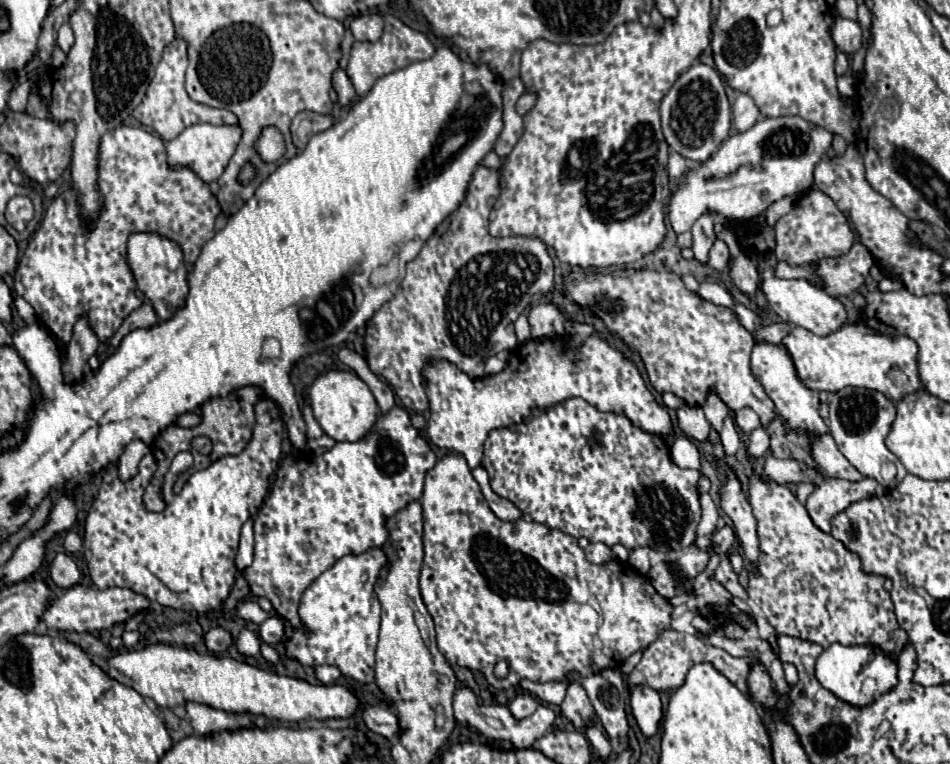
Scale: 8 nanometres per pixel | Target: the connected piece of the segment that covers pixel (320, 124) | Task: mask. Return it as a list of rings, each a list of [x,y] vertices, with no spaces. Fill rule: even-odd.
[[[300,112],[290,126],[292,132],[292,140],[294,146],[298,150],[304,150],[304,146],[308,144],[310,136],[314,136],[316,132],[324,132],[334,124],[334,120],[330,116],[324,114],[316,114],[316,112]]]

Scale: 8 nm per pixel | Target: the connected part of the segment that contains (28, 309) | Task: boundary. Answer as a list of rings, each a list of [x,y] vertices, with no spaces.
[[[20,296],[14,297],[14,308],[18,315],[24,320],[29,321],[36,317],[36,312],[32,306]]]

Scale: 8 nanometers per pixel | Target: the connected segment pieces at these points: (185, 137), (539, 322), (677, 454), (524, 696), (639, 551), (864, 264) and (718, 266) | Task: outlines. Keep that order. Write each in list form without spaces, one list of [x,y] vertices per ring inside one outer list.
[[[194,124],[180,132],[174,140],[166,144],[166,156],[170,168],[190,168],[204,182],[214,182],[224,172],[228,160],[232,158],[242,130],[240,126],[214,126],[214,124]]]
[[[556,304],[532,306],[528,314],[532,326],[532,338],[562,338],[564,336],[564,316]]]
[[[688,436],[676,438],[674,444],[672,444],[672,460],[680,468],[696,468],[696,470],[700,470],[700,452],[698,452],[696,442],[692,438],[688,438]]]
[[[522,692],[508,704],[508,708],[516,720],[522,720],[522,718],[528,718],[530,714],[534,714],[534,710],[538,708],[538,700],[532,694]]]
[[[638,547],[630,551],[628,564],[634,568],[638,573],[646,575],[651,568],[648,553],[652,548]]]
[[[856,242],[848,254],[840,258],[824,258],[818,264],[818,274],[824,280],[824,290],[830,296],[848,296],[864,284],[874,258],[864,244]]]
[[[716,240],[708,254],[710,254],[710,256],[708,256],[708,258],[710,258],[708,264],[710,264],[714,270],[726,270],[726,266],[728,266],[728,248],[726,248],[726,244],[724,244],[722,240]]]

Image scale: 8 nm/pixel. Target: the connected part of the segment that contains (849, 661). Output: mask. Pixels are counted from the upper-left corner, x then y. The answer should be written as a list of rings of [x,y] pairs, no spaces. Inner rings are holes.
[[[832,644],[828,646],[816,662],[816,678],[818,682],[830,690],[832,694],[836,694],[840,700],[854,704],[854,706],[868,706],[872,704],[878,696],[882,696],[884,692],[892,690],[898,684],[898,664],[896,660],[892,660],[886,652],[878,650],[878,648],[870,648],[870,646],[842,646],[842,644]],[[866,678],[874,678],[876,680],[876,692],[874,696],[868,696],[862,692],[862,682]]]

